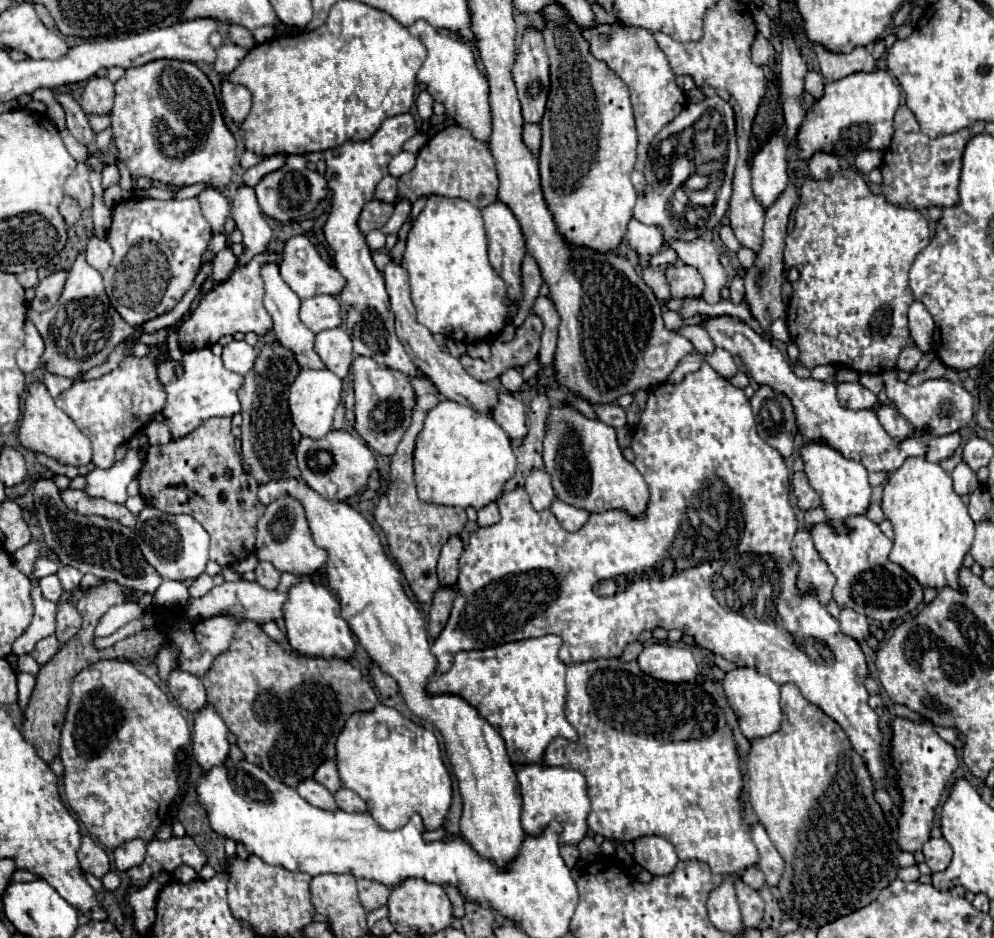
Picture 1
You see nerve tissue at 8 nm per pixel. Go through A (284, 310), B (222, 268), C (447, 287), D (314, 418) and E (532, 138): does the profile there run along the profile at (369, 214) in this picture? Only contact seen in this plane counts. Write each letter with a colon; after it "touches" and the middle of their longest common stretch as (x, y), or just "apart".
A: apart
B: apart
C: apart
D: apart
E: apart

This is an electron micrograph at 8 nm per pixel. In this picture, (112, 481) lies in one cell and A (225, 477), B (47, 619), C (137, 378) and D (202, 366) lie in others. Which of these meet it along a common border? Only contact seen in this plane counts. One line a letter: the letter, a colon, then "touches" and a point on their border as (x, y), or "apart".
A: touches (140, 470)
B: apart
C: touches (106, 468)
D: apart

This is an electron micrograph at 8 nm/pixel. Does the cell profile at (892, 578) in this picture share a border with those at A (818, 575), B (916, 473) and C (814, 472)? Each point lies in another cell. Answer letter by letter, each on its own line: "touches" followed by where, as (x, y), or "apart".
A: touches (823, 560)
B: touches (903, 567)
C: touches (843, 523)

